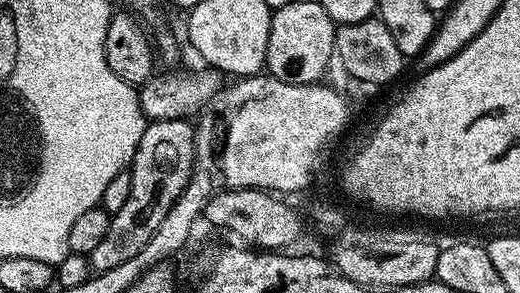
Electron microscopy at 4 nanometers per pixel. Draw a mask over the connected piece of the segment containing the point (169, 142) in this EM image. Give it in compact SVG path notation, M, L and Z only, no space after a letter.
M154 120L146 123L143 138L139 138L139 146L133 155L131 165L131 195L123 210L112 213L107 238L95 246L90 254L89 263L94 273L111 270L122 262L135 258L151 242L155 230L159 230L159 222L167 218L175 198L187 186L193 175L193 141L194 125L184 120Z

